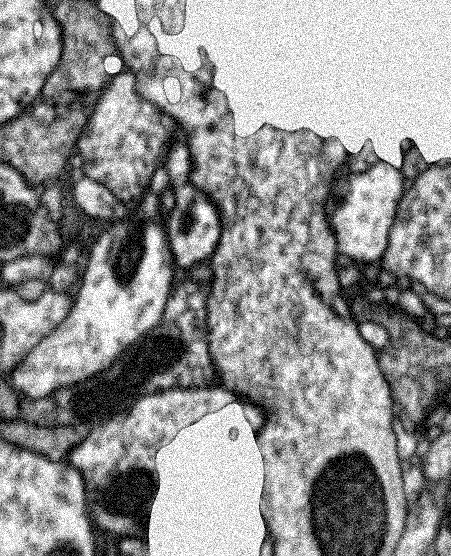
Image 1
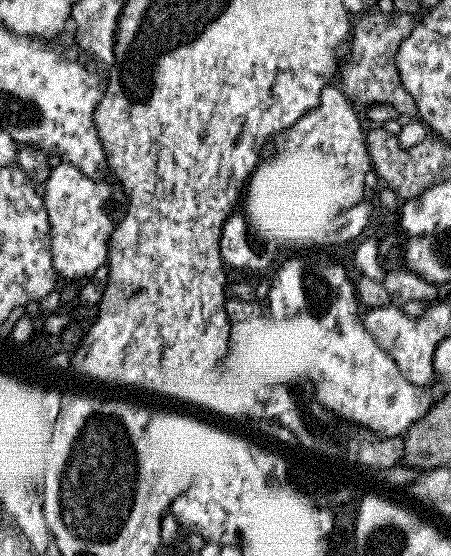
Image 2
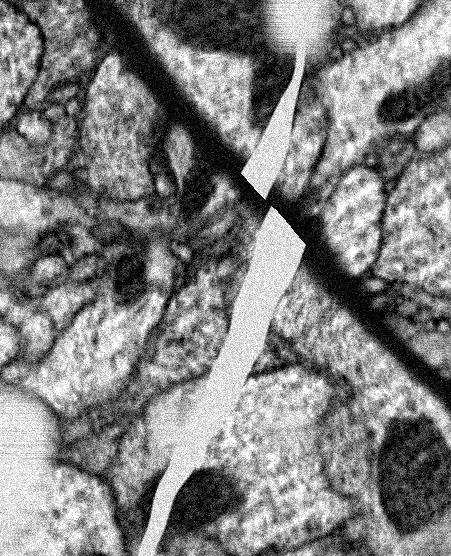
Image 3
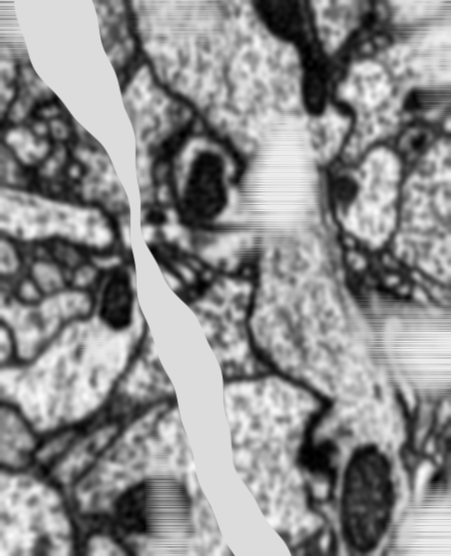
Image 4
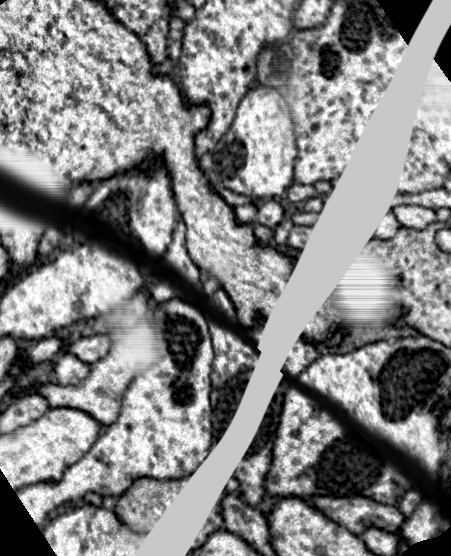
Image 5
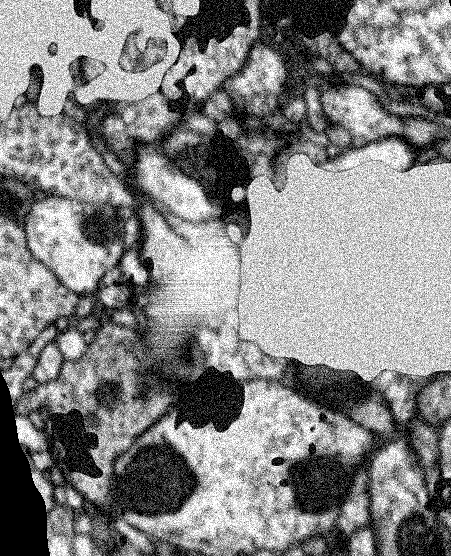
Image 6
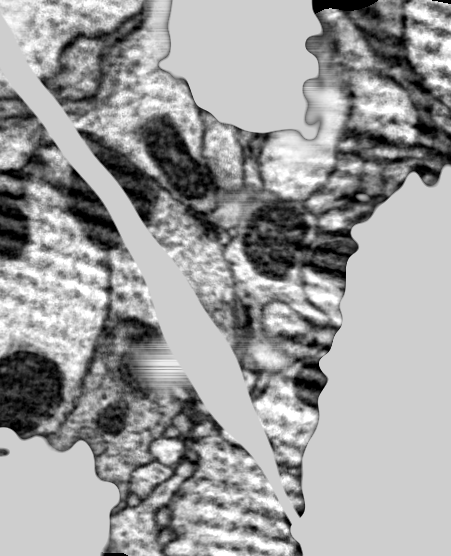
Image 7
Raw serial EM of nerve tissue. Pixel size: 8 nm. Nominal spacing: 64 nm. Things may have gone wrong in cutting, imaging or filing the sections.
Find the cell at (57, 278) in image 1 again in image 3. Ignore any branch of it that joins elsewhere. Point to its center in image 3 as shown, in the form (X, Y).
(87, 267)

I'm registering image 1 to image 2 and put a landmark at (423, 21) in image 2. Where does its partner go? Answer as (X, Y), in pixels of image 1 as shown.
(41, 4)

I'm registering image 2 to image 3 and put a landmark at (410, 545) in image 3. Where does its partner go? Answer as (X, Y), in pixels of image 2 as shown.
(105, 555)

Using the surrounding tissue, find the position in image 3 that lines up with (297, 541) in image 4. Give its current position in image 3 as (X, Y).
(329, 528)

